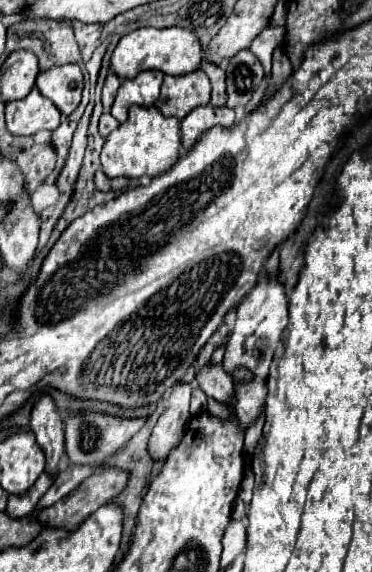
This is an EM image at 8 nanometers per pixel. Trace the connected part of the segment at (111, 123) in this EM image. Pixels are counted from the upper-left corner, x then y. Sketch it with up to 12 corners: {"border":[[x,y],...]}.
{"border":[[109,112],[99,120],[99,134],[107,138],[117,126]]}

